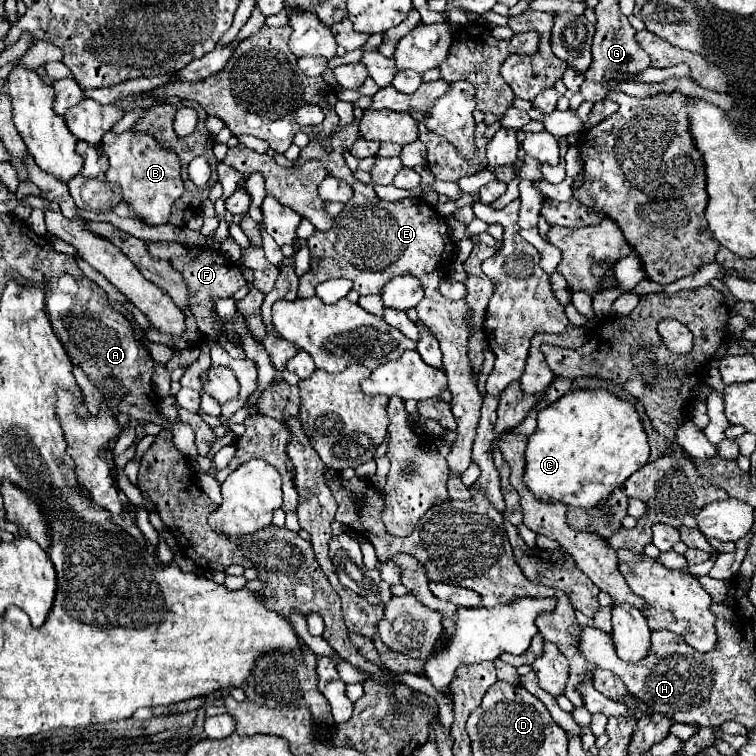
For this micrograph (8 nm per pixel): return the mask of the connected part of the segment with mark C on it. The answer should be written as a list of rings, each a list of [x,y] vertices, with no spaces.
[[[576,389],[562,399],[542,409],[538,415],[538,427],[528,437],[524,453],[524,485],[542,503],[562,503],[570,507],[594,509],[606,503],[610,493],[620,487],[632,473],[648,463],[648,437],[636,409],[610,395],[606,389]]]

